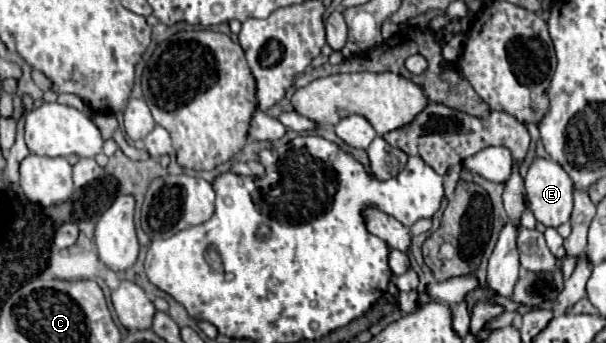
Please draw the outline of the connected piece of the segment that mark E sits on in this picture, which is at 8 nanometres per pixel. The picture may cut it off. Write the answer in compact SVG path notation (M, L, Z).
M535 159L525 177L529 209L545 227L559 227L573 211L573 181L565 169L547 159Z

